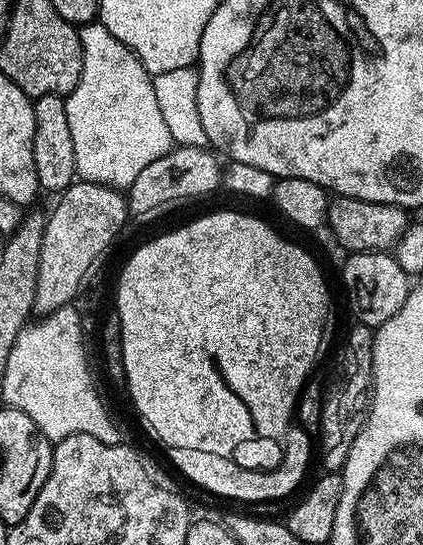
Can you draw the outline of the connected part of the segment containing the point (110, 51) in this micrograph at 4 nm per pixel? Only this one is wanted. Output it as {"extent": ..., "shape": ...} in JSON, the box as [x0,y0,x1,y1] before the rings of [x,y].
{"extent":[65,22,171,190],"shape":[[[98,22],[82,25],[79,28],[79,41],[83,51],[81,78],[65,98],[65,114],[69,114],[69,130],[73,134],[73,150],[77,154],[77,176],[94,184],[126,190],[131,187],[133,178],[137,178],[137,174],[149,166],[149,162],[157,162],[157,158],[171,151],[171,135],[161,118],[157,98],[153,95],[152,76],[147,73],[145,66],[141,66],[133,50],[117,42],[107,27]]]}

